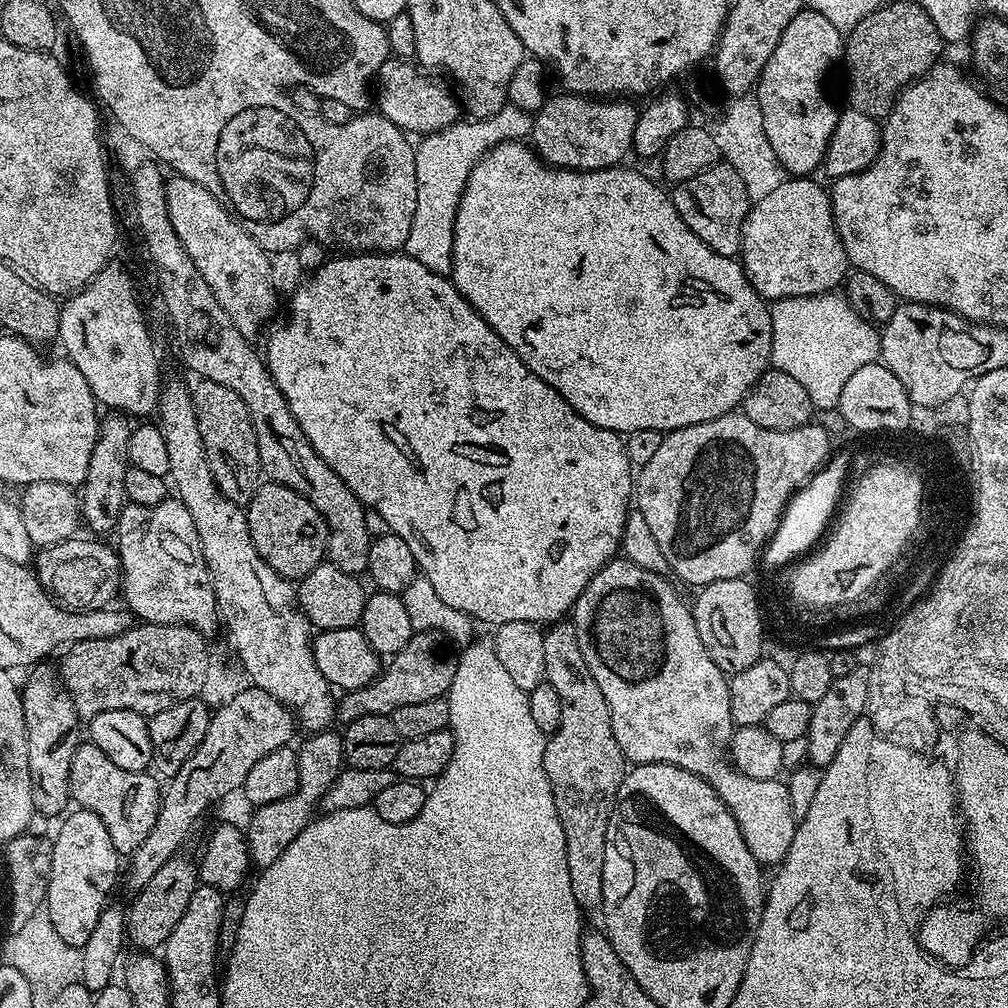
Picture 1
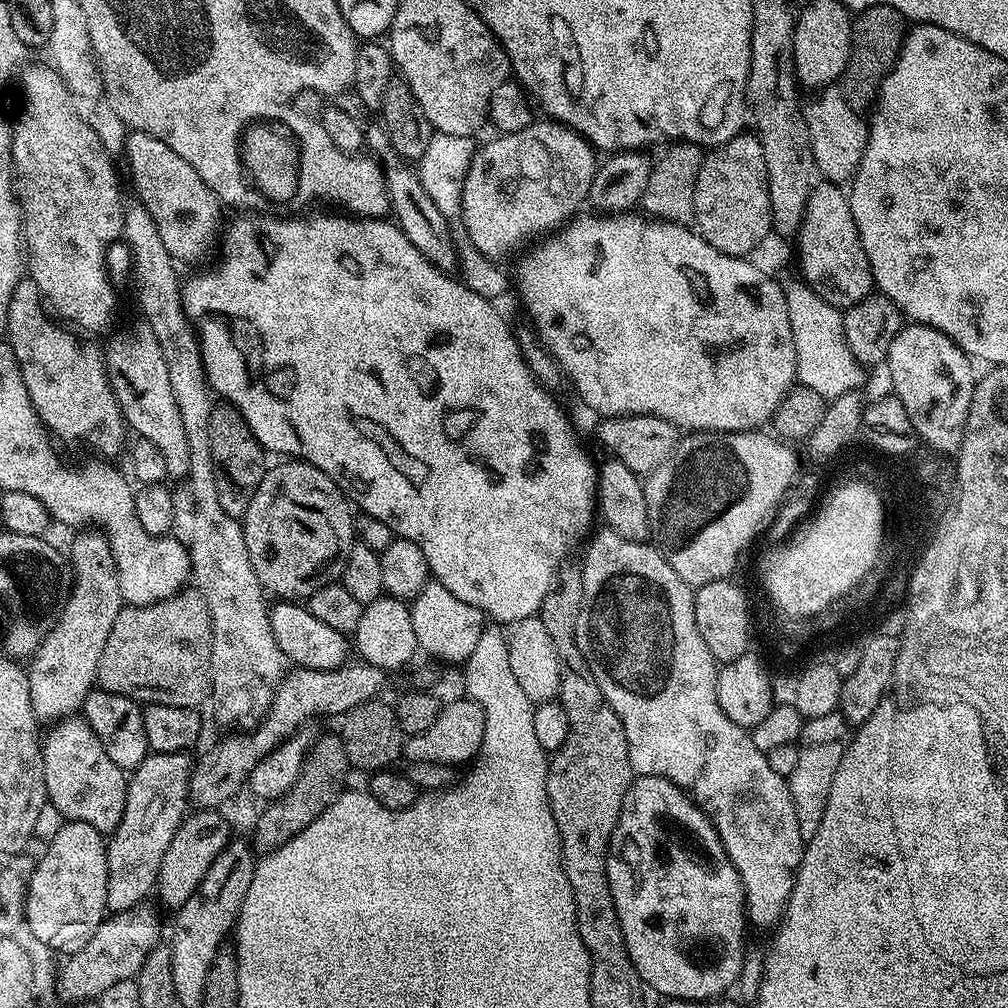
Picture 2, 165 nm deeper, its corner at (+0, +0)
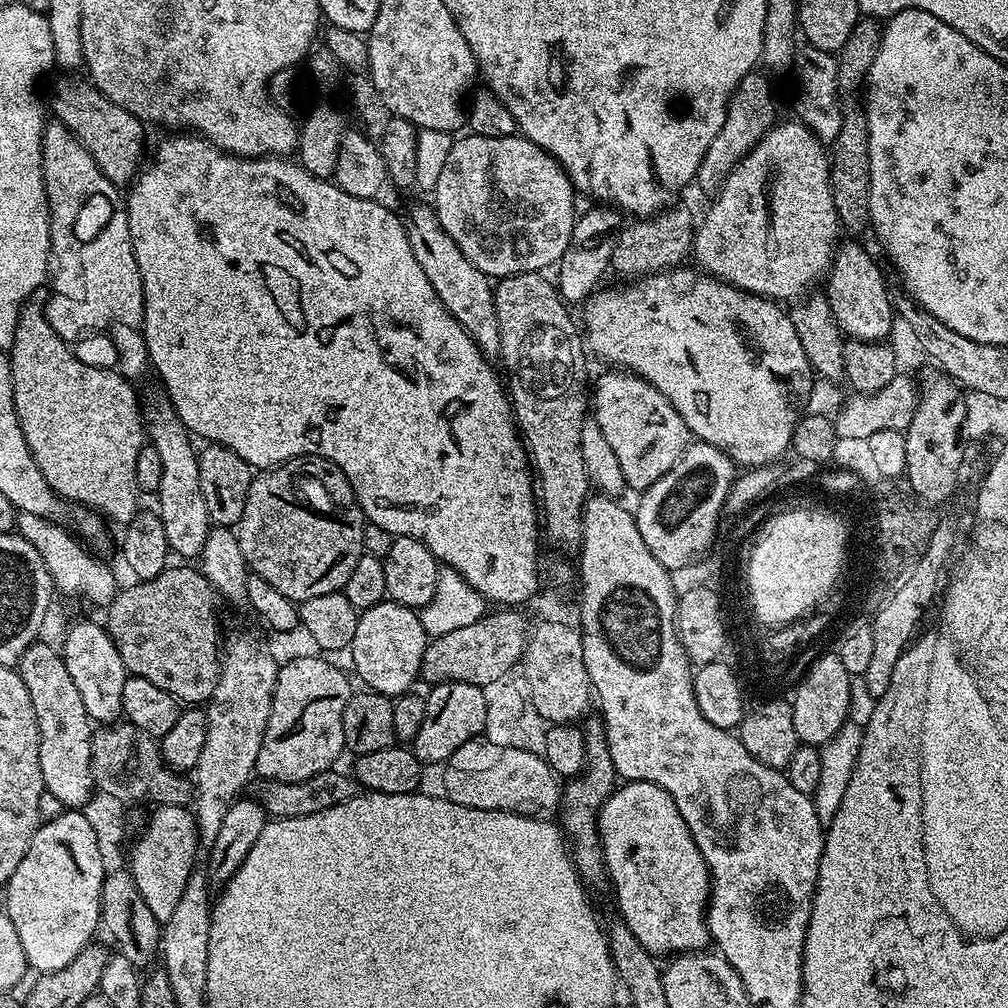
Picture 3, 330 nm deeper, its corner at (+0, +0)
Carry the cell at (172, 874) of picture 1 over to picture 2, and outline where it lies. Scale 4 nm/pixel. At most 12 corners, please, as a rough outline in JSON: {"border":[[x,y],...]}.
{"border":[[145,906],[114,912],[59,965],[68,1004],[135,978],[161,941]]}

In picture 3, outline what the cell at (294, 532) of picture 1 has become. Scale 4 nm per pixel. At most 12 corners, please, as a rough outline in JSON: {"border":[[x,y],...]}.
{"border":[[334,462],[261,471],[242,558],[293,602],[338,592],[366,521]]}

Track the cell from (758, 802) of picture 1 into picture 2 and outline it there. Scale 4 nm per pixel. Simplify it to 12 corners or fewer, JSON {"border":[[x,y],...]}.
{"border":[[601,527],[576,639],[636,776],[667,776],[775,929],[805,845],[716,704],[693,593]]}

